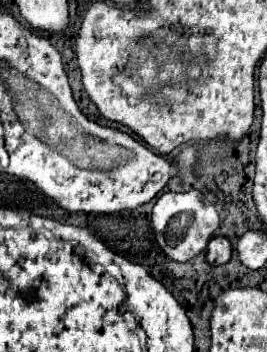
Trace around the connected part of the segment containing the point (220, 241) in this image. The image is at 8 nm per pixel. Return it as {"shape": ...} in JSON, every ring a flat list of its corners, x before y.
{"shape":[[214,236,208,244,208,264,216,266,216,264,226,264,232,258,232,244,226,236]]}

